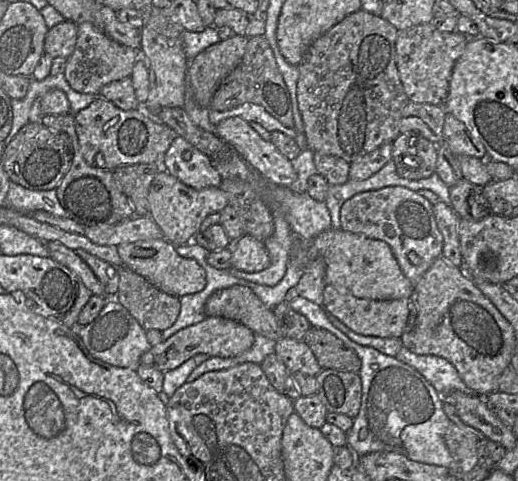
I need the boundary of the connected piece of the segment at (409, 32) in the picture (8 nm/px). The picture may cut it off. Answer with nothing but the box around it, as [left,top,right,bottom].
[396,23,469,105]

